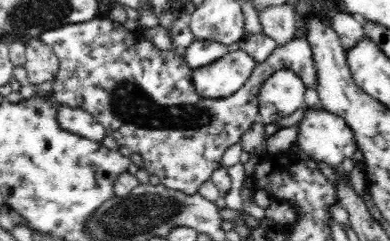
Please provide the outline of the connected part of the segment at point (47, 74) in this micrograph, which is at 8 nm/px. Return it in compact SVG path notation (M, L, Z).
M40 38L27 40L25 43L24 68L27 71L29 82L37 86L43 82L54 81L55 75L59 72L59 60L52 48Z

